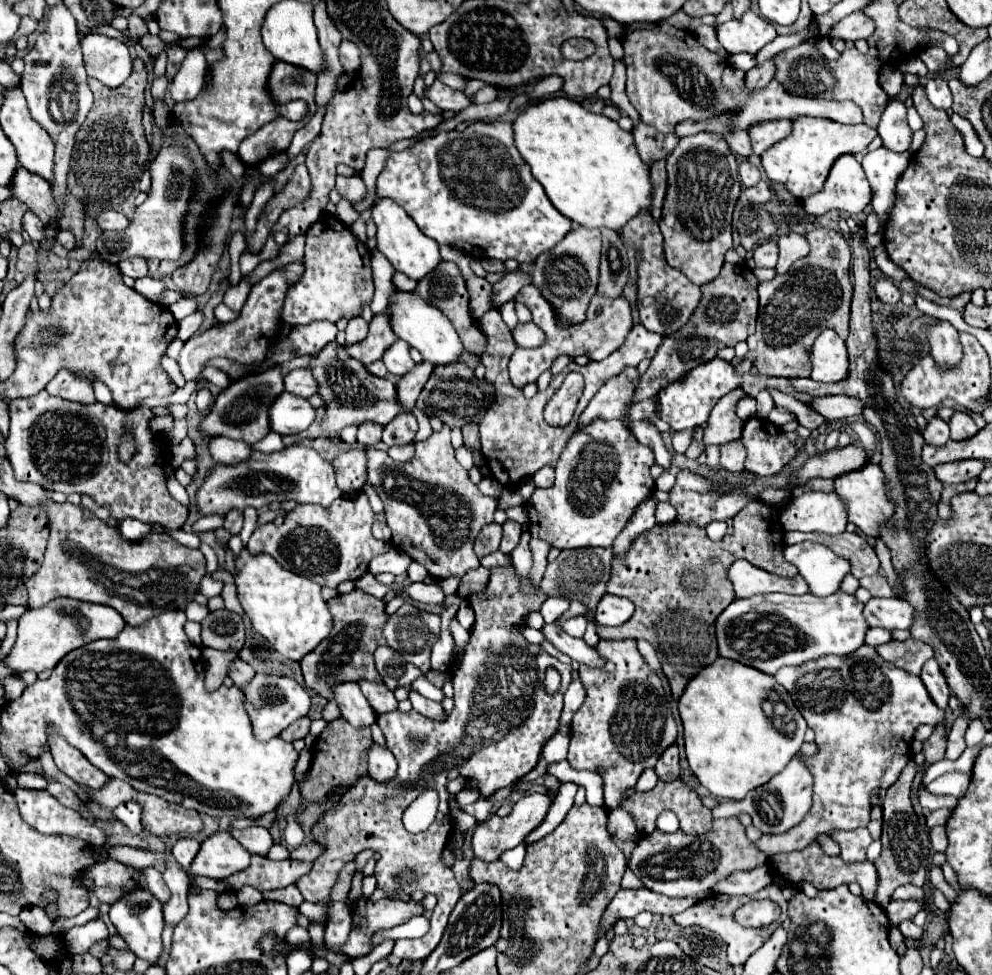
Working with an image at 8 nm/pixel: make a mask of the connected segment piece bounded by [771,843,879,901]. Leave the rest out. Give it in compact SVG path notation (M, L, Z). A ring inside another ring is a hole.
M819 843L815 845L809 845L807 849L803 851L797 851L797 853L783 853L779 857L773 857L771 859L771 865L777 869L779 867L779 877L783 877L785 881L791 881L795 885L799 885L801 881L809 881L813 883L819 891L823 889L835 889L843 883L853 883L857 881L863 889L863 899L867 901L873 901L875 899L875 893L877 893L877 883L879 883L879 875L877 875L877 869L871 861L863 861L863 863L843 863L841 857L829 857L823 853L823 849L819 847Z

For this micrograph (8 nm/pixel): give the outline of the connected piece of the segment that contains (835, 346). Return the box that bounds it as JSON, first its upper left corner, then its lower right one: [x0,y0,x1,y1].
[811,329,849,383]

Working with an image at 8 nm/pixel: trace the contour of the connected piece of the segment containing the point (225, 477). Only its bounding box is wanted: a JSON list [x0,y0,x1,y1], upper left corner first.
[197,445,343,517]

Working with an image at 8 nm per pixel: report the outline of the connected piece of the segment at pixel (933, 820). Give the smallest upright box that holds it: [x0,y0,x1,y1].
[925,809,951,829]

